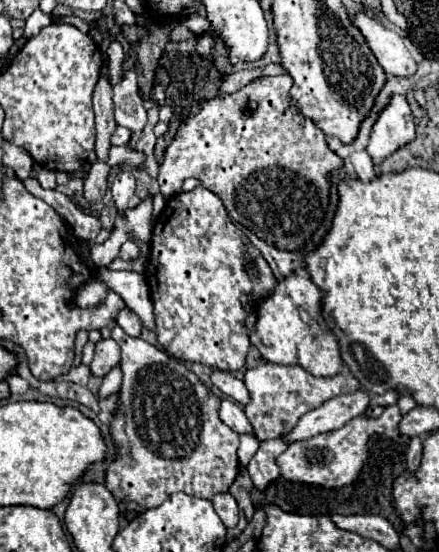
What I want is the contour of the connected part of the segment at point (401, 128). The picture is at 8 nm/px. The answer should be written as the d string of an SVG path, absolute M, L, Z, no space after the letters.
M403 95L391 97L371 131L367 153L375 165L381 165L391 153L415 139L415 123L409 103Z

